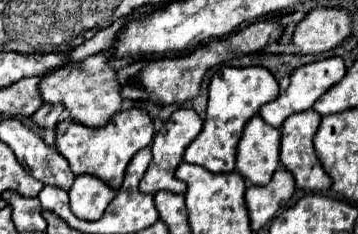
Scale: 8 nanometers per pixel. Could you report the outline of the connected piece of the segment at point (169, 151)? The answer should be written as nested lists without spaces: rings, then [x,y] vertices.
[[[177,109],[171,117],[169,117],[169,121],[165,121],[165,125],[161,127],[161,131],[157,131],[155,133],[155,139],[153,139],[153,143],[151,143],[151,151],[153,151],[153,159],[151,159],[151,165],[149,165],[149,169],[147,169],[147,173],[145,173],[145,177],[141,179],[141,183],[139,183],[139,189],[141,189],[141,193],[151,193],[151,195],[155,195],[157,191],[175,191],[175,193],[185,193],[187,191],[187,183],[183,183],[183,181],[179,181],[177,177],[175,177],[175,169],[179,167],[179,163],[183,161],[183,151],[187,149],[187,145],[199,135],[199,131],[201,131],[201,127],[203,127],[203,121],[201,121],[201,117],[193,111],[193,109]]]

